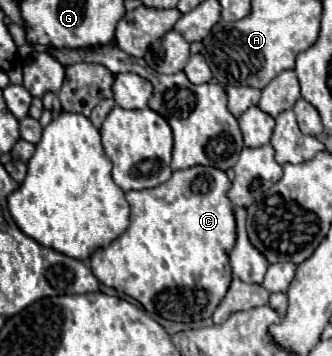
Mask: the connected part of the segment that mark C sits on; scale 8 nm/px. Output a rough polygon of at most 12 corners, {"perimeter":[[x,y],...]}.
{"perimeter":[[189,167],[127,191],[93,275],[169,321],[231,283],[231,181]]}

